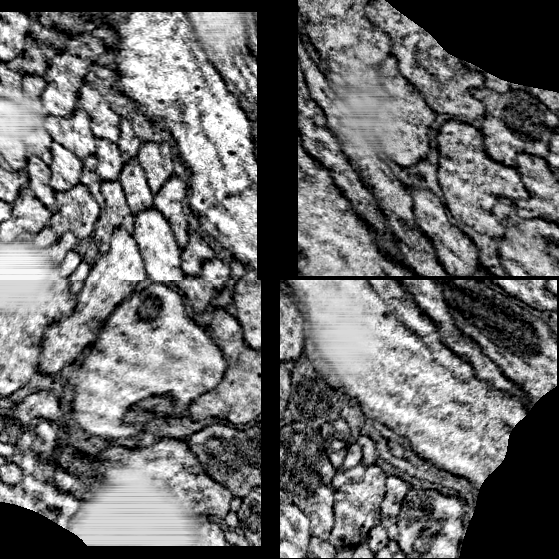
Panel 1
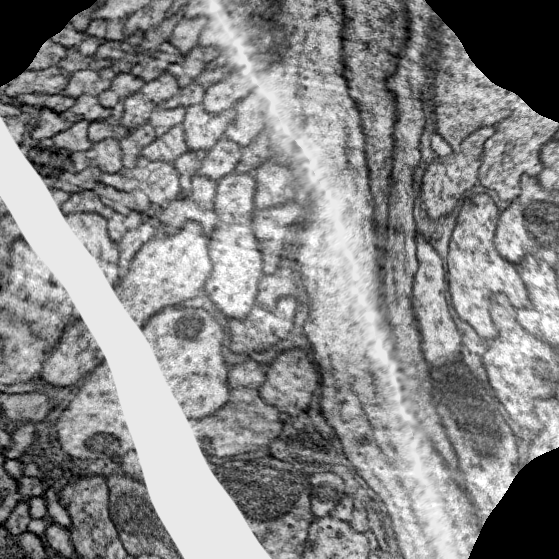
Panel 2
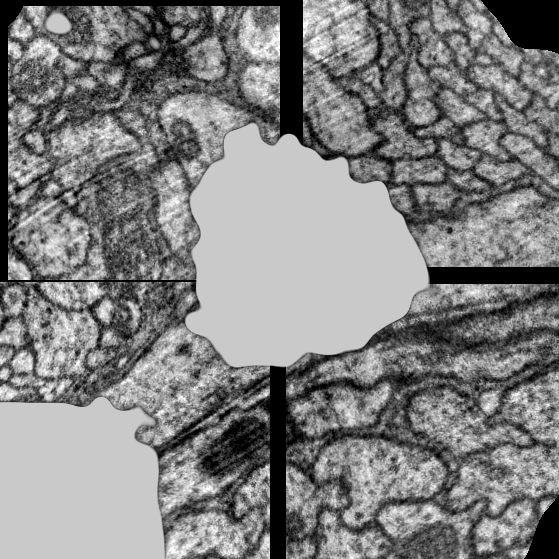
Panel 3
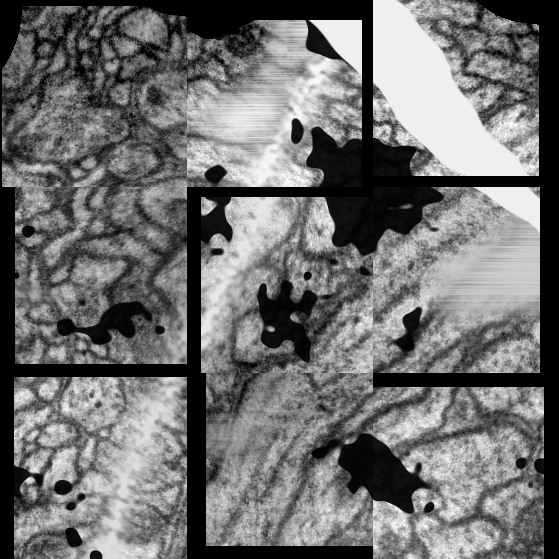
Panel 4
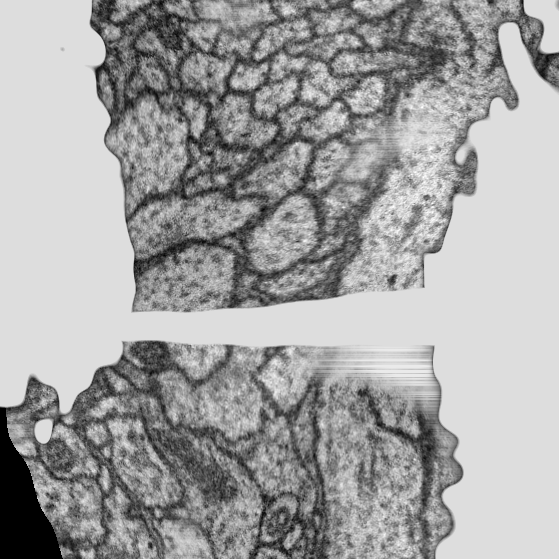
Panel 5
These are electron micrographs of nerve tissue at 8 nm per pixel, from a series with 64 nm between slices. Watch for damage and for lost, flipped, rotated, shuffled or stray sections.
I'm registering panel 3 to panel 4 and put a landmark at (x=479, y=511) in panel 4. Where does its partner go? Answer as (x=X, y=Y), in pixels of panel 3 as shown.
(x=378, y=518)

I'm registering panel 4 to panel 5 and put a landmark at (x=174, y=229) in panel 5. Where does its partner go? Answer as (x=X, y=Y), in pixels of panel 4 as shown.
(x=231, y=167)

